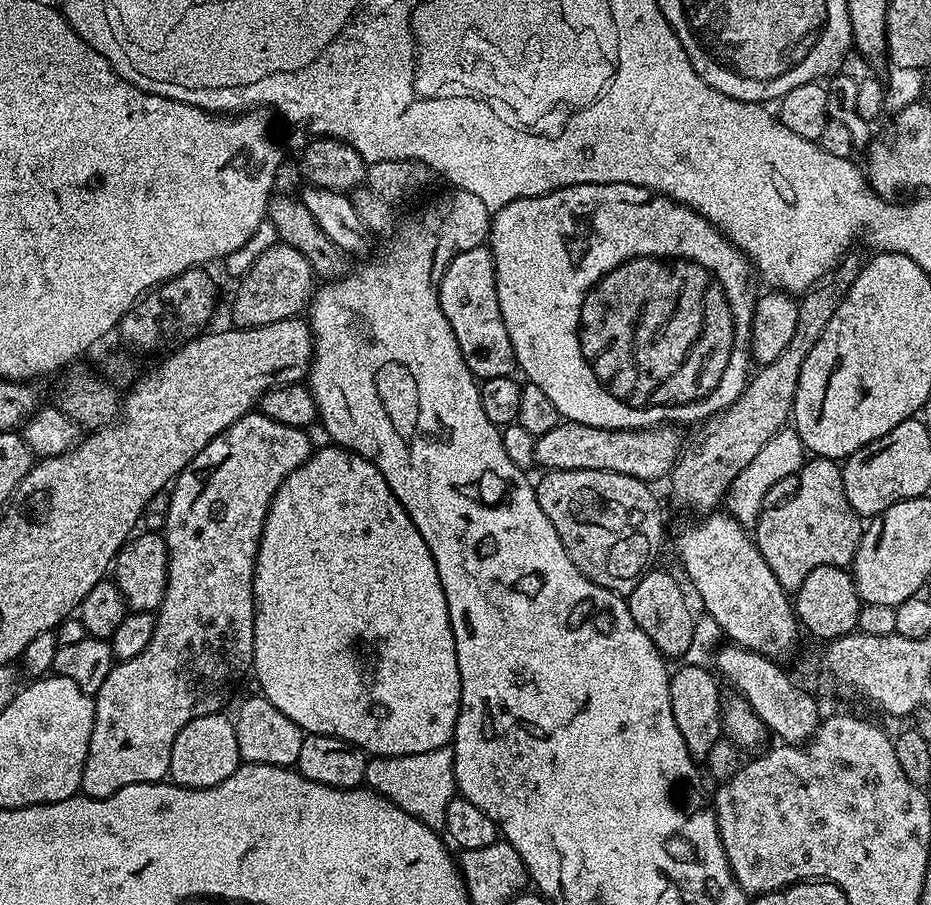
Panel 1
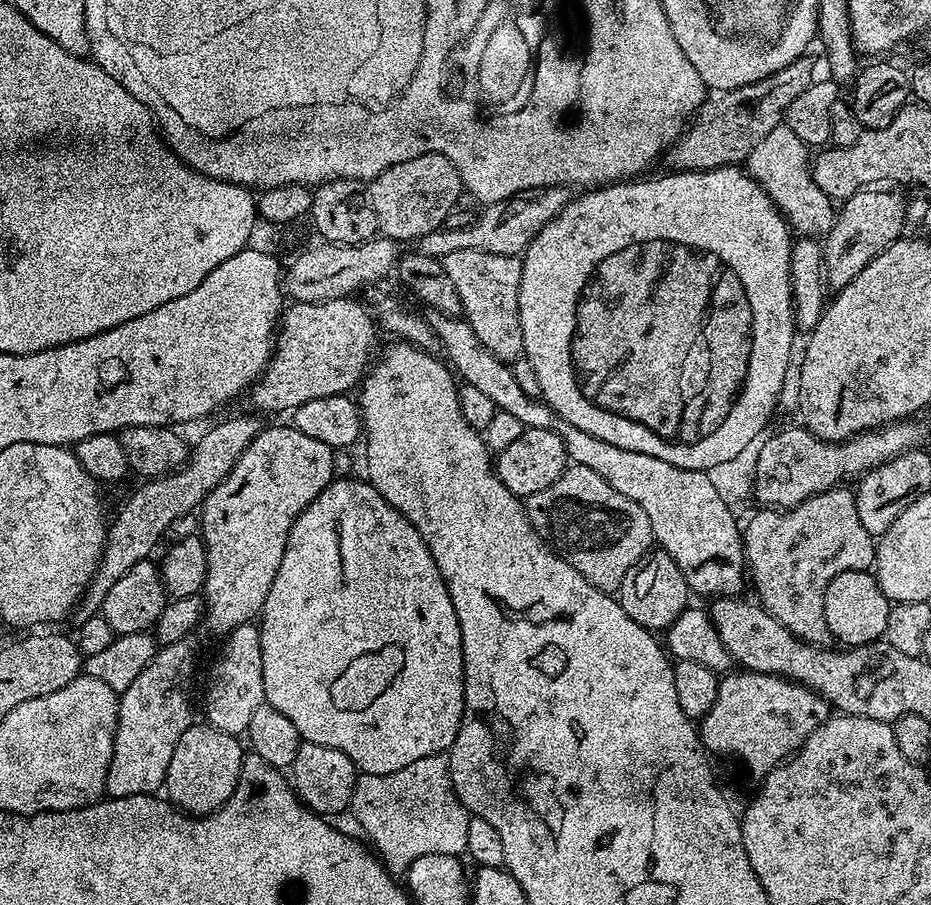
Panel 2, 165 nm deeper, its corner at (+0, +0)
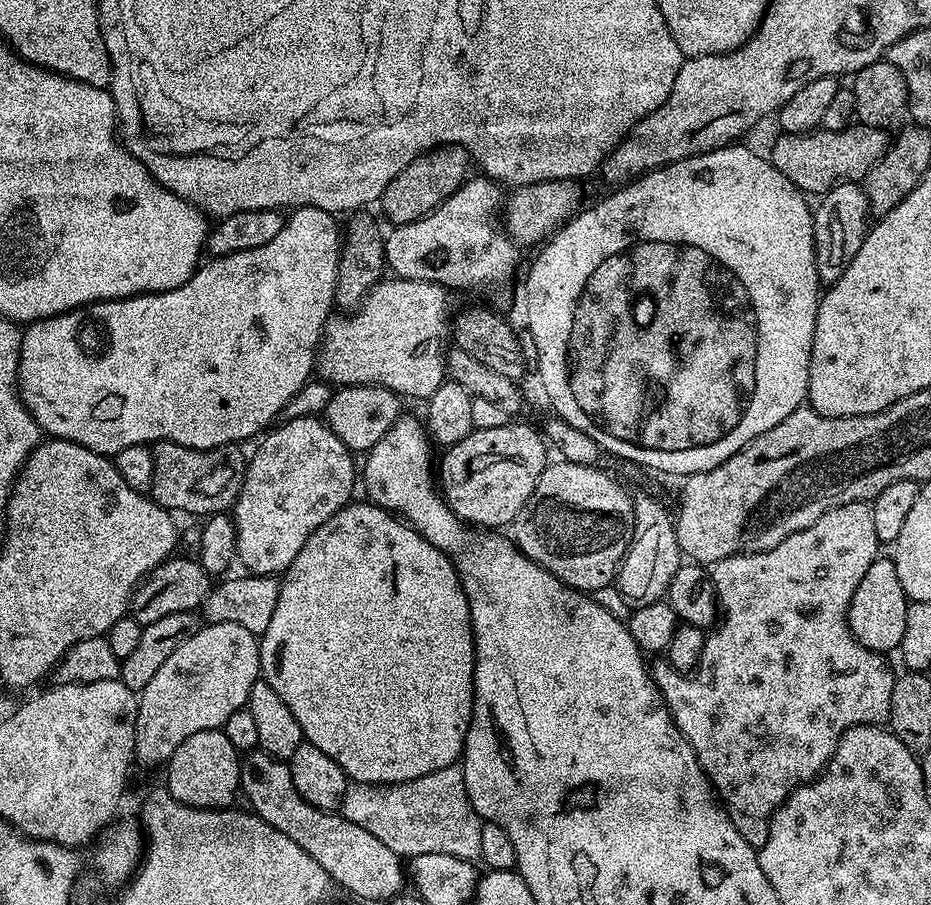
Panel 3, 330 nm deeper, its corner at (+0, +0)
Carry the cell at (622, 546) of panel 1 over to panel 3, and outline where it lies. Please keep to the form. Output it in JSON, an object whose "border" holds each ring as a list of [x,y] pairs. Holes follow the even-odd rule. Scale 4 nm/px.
{"border":[[[563,458],[549,463],[542,470],[534,486],[534,494],[522,506],[522,510],[510,525],[510,536],[517,548],[536,564],[541,564],[563,584],[577,588],[579,592],[596,594],[599,588],[617,579],[620,563],[628,553],[632,537],[636,535],[634,500],[612,476],[603,472],[603,467],[590,464],[575,464]]]}

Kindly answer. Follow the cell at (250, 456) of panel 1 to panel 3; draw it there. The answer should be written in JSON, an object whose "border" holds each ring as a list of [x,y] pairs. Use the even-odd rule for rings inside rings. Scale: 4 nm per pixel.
{"border":[[[307,416],[306,418],[294,418],[293,420],[284,420],[279,426],[273,427],[271,431],[263,437],[264,441],[260,444],[260,449],[250,456],[247,461],[247,468],[244,474],[244,481],[241,484],[240,493],[236,496],[234,507],[231,509],[230,515],[236,523],[236,554],[239,563],[245,564],[249,573],[257,576],[276,576],[287,570],[294,558],[298,558],[298,550],[302,550],[302,546],[306,546],[306,538],[310,538],[310,534],[314,534],[314,530],[318,526],[322,526],[322,522],[326,522],[335,512],[342,510],[353,499],[352,491],[358,488],[358,464],[354,461],[354,454],[342,442],[342,438],[338,438],[338,434],[334,434],[334,430],[328,428],[327,423],[320,416]]]}

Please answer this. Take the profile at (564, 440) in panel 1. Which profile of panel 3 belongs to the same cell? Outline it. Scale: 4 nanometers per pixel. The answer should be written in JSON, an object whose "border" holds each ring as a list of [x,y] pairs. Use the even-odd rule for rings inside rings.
{"border":[[[510,422],[494,430],[473,430],[462,442],[451,445],[438,460],[438,487],[450,510],[469,526],[500,530],[511,525],[534,494],[542,470],[550,463],[545,437],[528,424]]]}

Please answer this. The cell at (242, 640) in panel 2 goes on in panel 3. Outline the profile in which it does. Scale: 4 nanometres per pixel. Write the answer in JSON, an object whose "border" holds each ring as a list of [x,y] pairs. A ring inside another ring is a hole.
{"border":[[[222,622],[201,625],[200,630],[182,642],[162,662],[162,666],[150,682],[139,689],[136,702],[136,741],[134,757],[137,765],[144,768],[156,768],[167,765],[168,760],[190,738],[190,734],[198,734],[202,730],[223,729],[226,718],[238,709],[245,707],[250,698],[253,684],[260,678],[260,646],[259,639],[244,626],[237,623]]]}

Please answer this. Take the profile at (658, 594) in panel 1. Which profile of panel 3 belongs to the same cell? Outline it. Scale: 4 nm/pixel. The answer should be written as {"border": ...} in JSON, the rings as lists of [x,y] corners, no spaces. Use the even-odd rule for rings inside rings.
{"border":[[[636,496],[634,500],[636,515],[636,535],[624,561],[620,563],[618,585],[620,592],[632,603],[632,606],[652,604],[667,593],[674,574],[682,563],[680,543],[676,537],[676,525],[673,517],[664,513],[664,508],[652,496]]]}

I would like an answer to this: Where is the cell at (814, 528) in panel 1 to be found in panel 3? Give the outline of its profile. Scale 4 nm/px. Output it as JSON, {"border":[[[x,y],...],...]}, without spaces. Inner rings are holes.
{"border":[[[850,502],[846,506],[831,508],[826,514],[822,514],[822,518],[818,518],[818,522],[814,522],[814,526],[806,526],[806,530],[798,530],[798,534],[790,534],[790,538],[778,542],[778,546],[770,550],[743,552],[737,556],[722,558],[710,568],[712,585],[716,591],[716,603],[722,615],[719,617],[718,626],[713,627],[705,635],[700,663],[687,674],[673,668],[667,662],[651,665],[652,681],[658,686],[668,707],[668,713],[696,752],[717,797],[733,813],[741,812],[742,815],[753,816],[761,822],[767,821],[773,812],[784,805],[785,800],[796,788],[816,779],[828,767],[846,730],[859,724],[880,726],[887,721],[890,714],[890,694],[894,690],[897,673],[892,672],[891,666],[884,661],[887,659],[881,653],[859,644],[848,625],[848,607],[850,600],[854,598],[854,590],[858,590],[858,582],[862,582],[866,570],[870,570],[870,566],[877,560],[879,552],[876,551],[881,551],[881,548],[878,534],[874,534],[871,503]]]}

